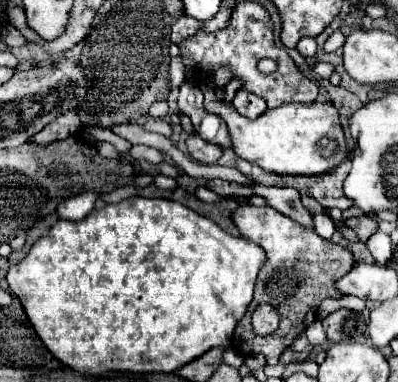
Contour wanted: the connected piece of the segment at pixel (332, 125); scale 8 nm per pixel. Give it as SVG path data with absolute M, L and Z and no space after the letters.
M210 77L210 81L204 81L200 85L200 89L204 93L204 107L210 113L220 115L228 123L232 149L240 159L246 159L250 163L260 165L266 171L280 173L280 175L320 175L320 173L326 173L326 171L338 167L344 161L346 139L344 139L344 133L340 127L338 111L332 103L288 103L288 105L282 105L276 109L268 109L258 119L248 119L248 117L238 115L238 111L230 103L224 103L214 95L212 77Z

